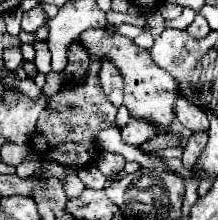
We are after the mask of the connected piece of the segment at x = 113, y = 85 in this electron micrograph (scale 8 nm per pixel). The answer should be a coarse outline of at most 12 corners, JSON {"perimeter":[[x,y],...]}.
{"perimeter":[[102,59],[100,85],[106,97],[120,107],[120,73]]}

